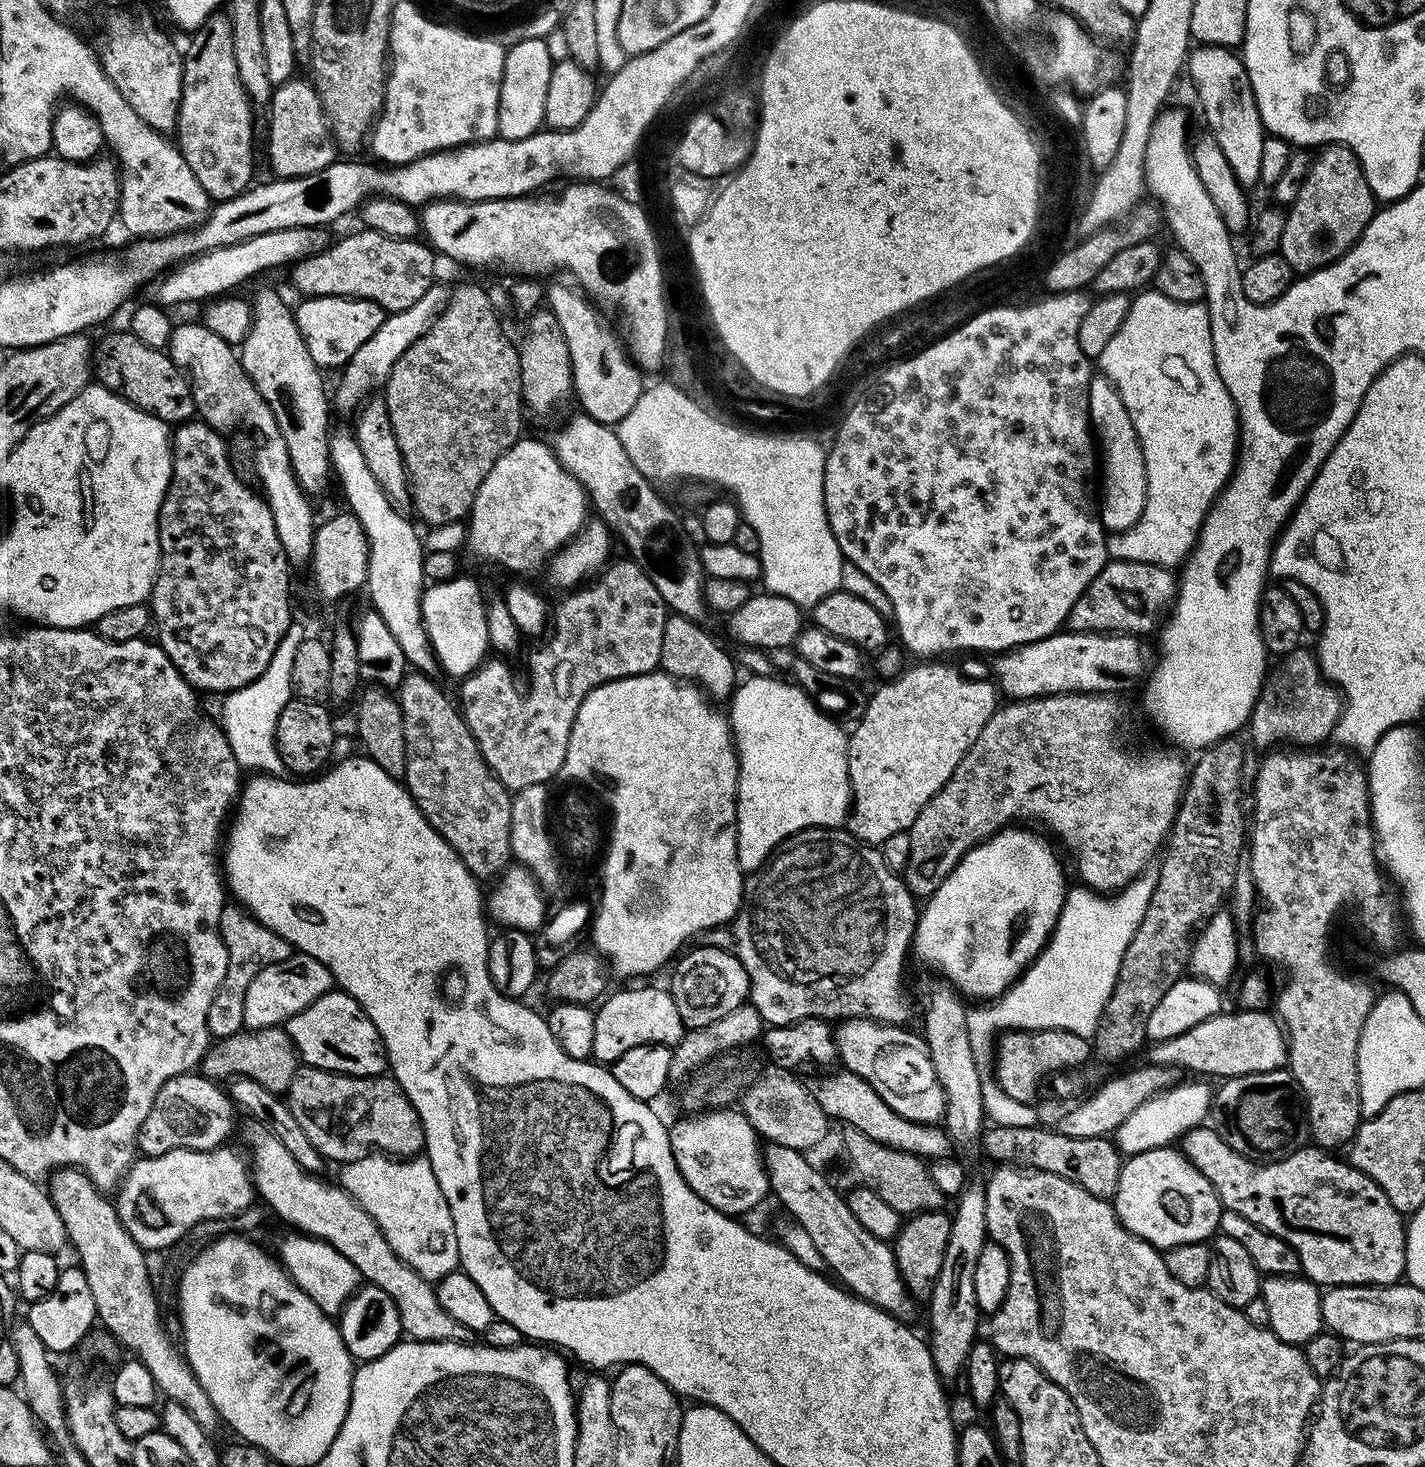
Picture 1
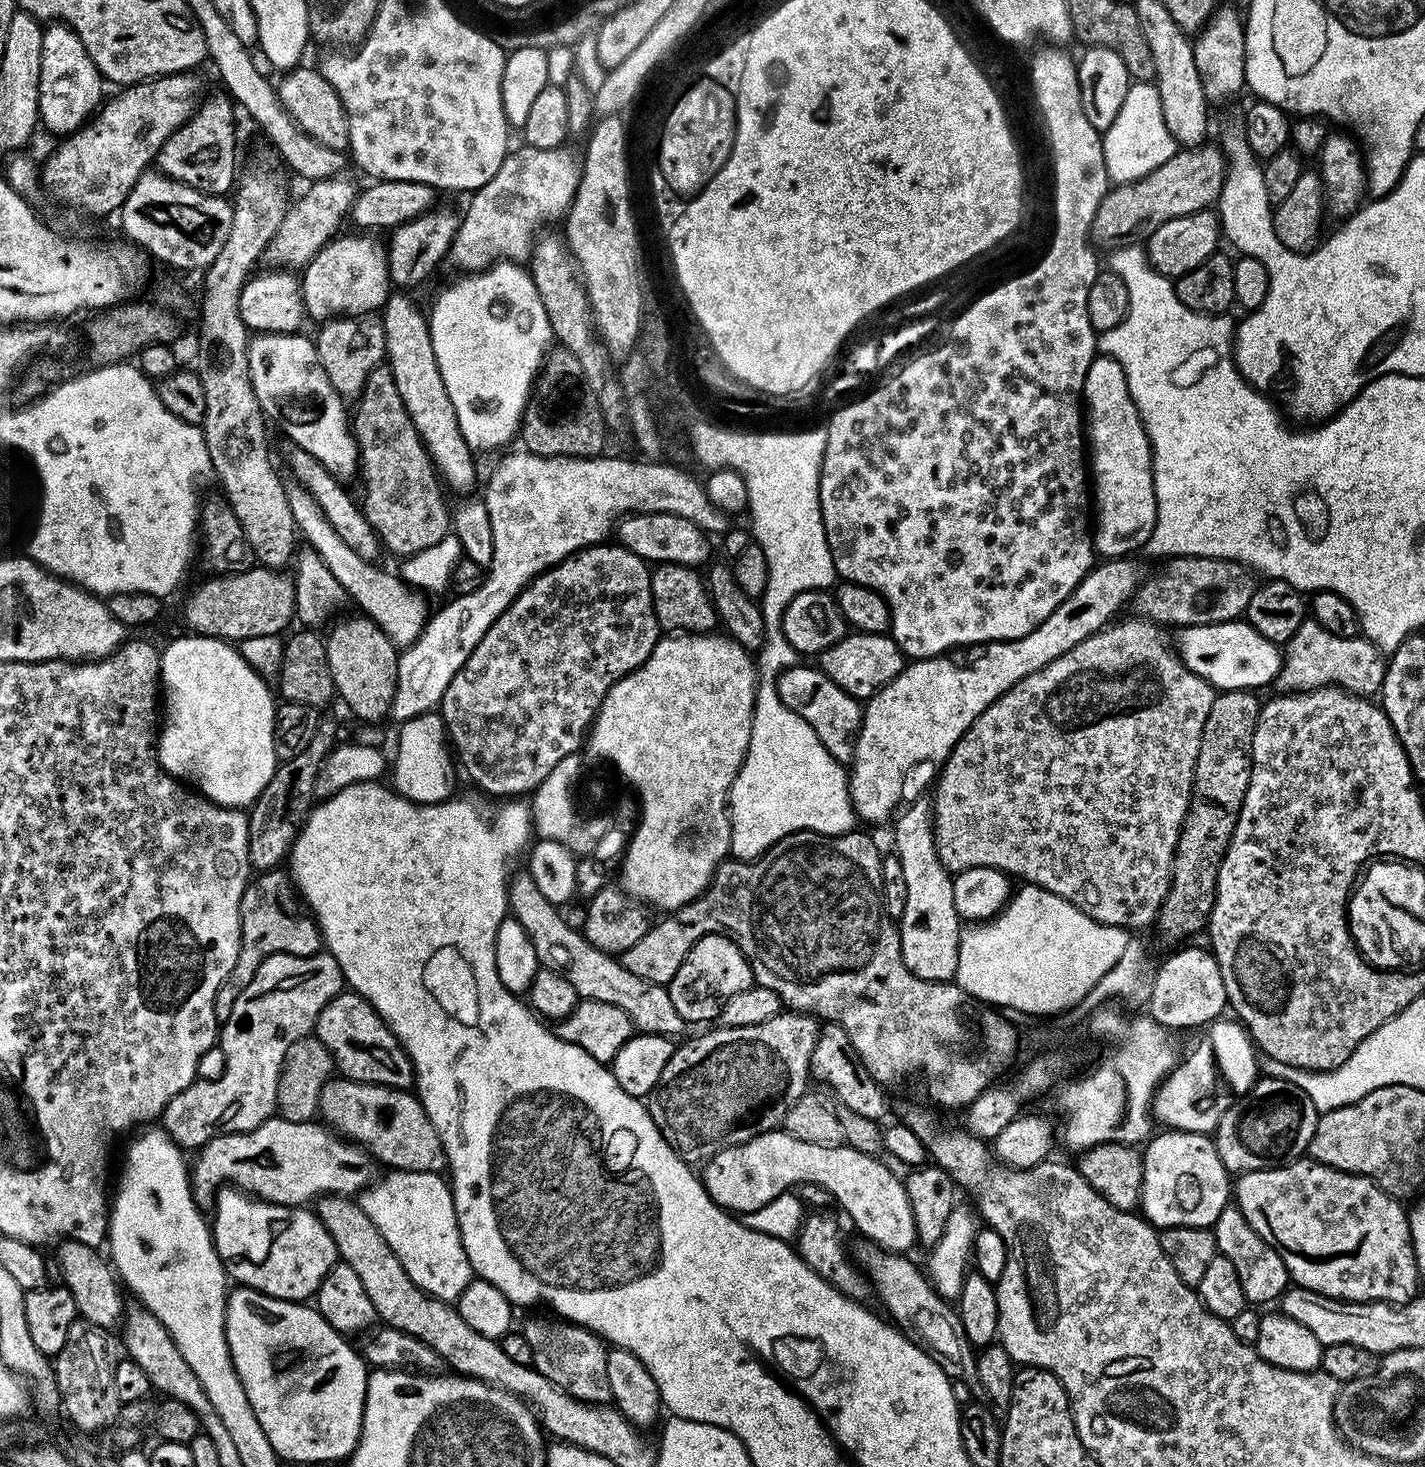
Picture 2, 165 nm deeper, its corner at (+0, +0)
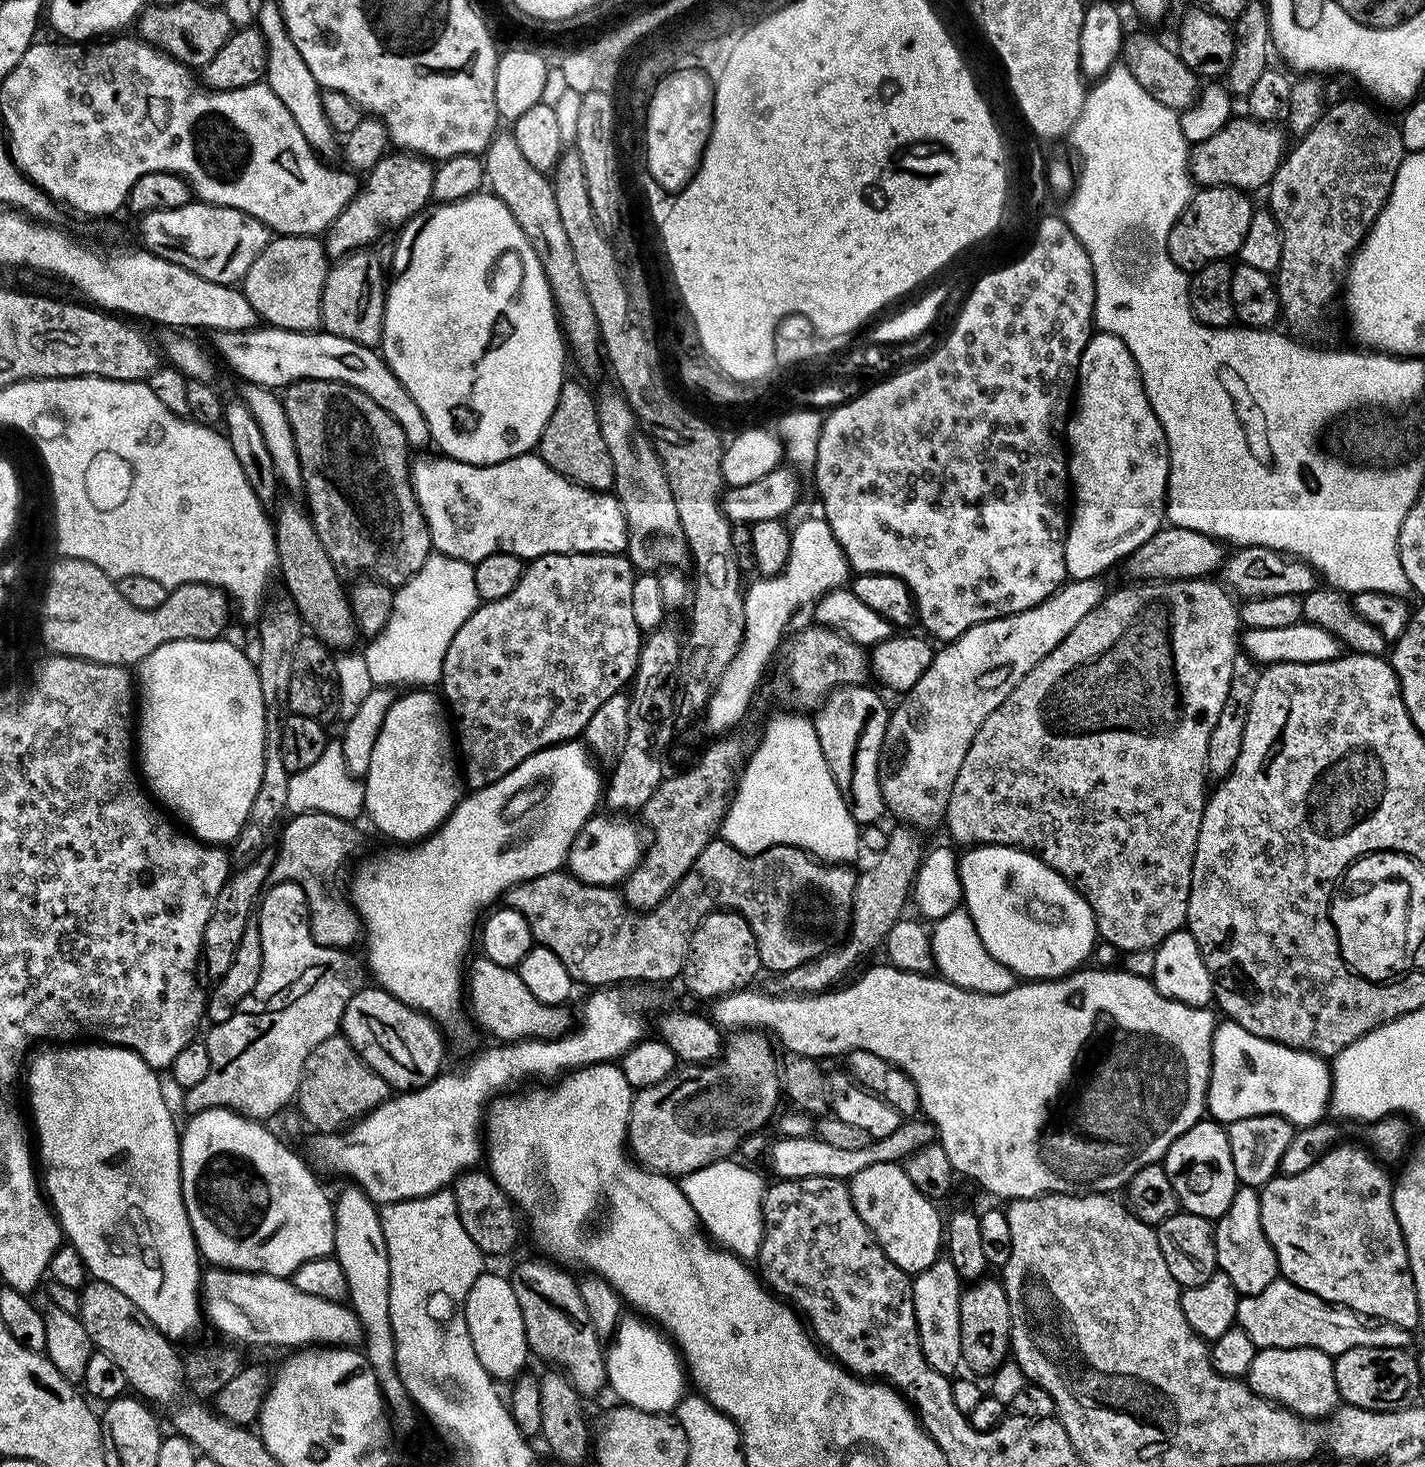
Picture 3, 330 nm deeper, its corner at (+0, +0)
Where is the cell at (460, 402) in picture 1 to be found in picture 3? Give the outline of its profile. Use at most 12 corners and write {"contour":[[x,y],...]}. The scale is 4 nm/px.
{"contour":[[342,382],[282,399],[330,562],[389,586],[434,549],[402,427]]}

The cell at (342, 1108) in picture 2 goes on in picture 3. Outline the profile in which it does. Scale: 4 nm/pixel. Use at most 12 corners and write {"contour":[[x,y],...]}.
{"contour":[[484,1170],[454,1181],[466,1234],[485,1257],[522,1236],[512,1199]]}

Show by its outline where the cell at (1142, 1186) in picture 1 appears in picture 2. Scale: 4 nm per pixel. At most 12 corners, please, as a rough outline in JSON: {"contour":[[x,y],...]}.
{"contour":[[1164,1130],[1142,1152],[1139,1211],[1212,1228],[1230,1204],[1215,1139]]}

